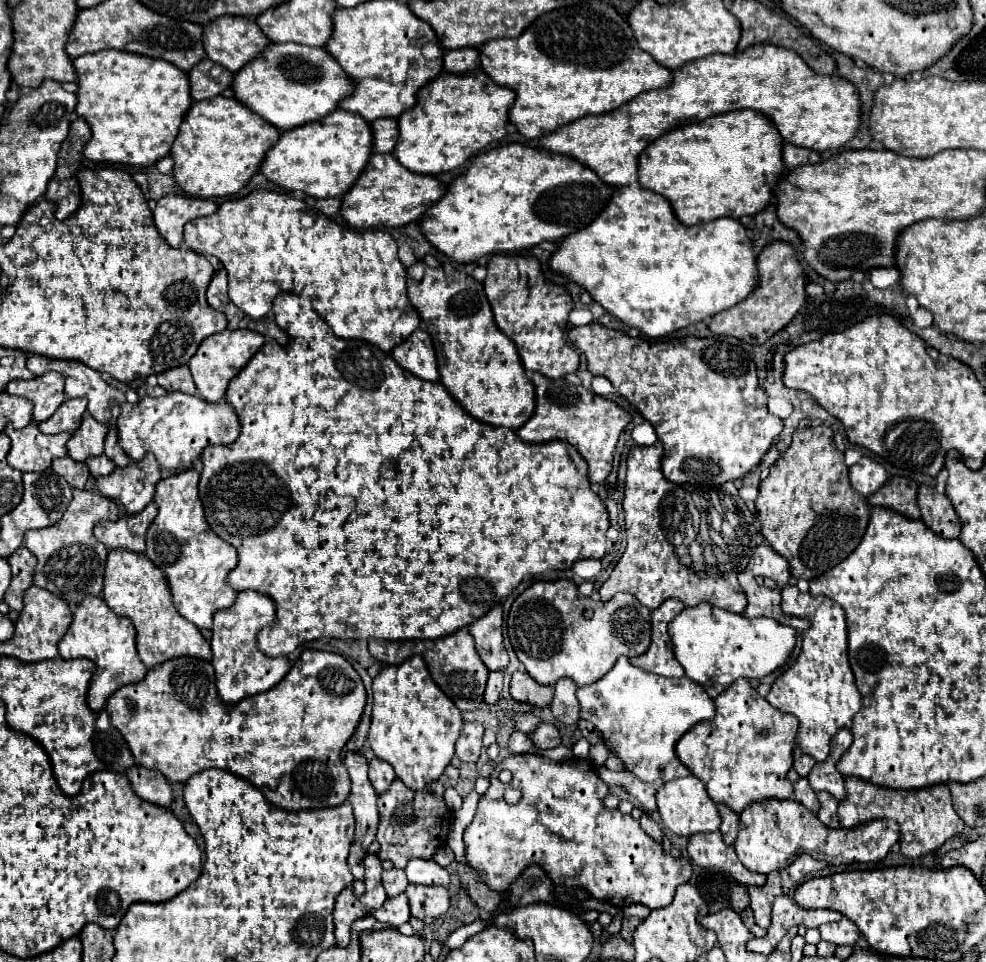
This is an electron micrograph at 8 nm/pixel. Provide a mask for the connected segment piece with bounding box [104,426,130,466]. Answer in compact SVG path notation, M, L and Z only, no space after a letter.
M110 426L108 430L108 436L106 436L106 442L104 442L104 454L118 466L128 466L130 464L130 458L126 456L126 452L120 448L118 444L118 430L116 426Z

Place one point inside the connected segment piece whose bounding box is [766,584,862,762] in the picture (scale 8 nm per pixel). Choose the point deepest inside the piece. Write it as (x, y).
(819, 689)

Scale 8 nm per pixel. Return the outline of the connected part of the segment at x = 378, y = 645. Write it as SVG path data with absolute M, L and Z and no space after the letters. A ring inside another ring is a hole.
M460 628L458 632L436 638L436 640L402 640L402 642L388 642L380 638L370 638L368 640L368 650L370 654L380 660L382 664L402 664L410 656L422 656L428 664L428 670L432 674L432 680L442 688L442 692L458 706L460 712L468 710L478 710L482 700L484 700L484 688L488 680L488 668L482 664L476 648L472 634L468 628Z

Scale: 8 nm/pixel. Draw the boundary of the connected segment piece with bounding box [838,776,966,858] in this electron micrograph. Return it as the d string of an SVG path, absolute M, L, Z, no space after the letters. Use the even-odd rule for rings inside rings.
M854 776L846 778L846 798L838 806L838 818L842 828L854 828L874 818L896 820L900 824L900 852L906 858L920 858L940 848L948 838L960 836L966 828L962 818L952 808L950 790L946 784L934 784L916 790L896 790Z

